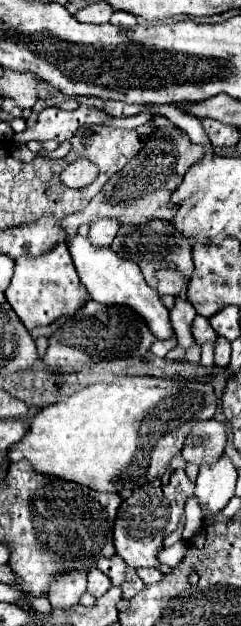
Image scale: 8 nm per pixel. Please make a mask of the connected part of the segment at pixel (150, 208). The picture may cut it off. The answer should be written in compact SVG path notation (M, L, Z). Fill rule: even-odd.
M159 130L159 134L163 138L151 136L147 142L153 144L145 144L145 148L115 176L111 176L111 180L103 186L103 190L93 196L93 200L89 202L89 206L81 212L75 212L67 218L61 220L61 228L67 232L65 236L65 244L67 240L71 240L71 236L77 234L77 228L83 224L93 224L99 218L113 218L119 220L121 224L145 224L147 220L171 220L175 216L175 208L171 206L171 194L173 190L181 184L183 174L203 158L203 146L193 144L185 132L175 132L175 130Z

